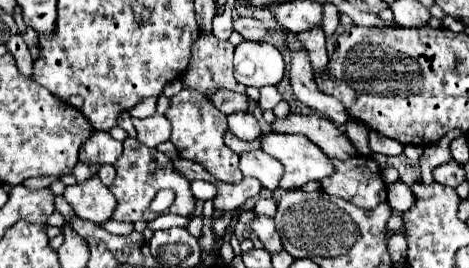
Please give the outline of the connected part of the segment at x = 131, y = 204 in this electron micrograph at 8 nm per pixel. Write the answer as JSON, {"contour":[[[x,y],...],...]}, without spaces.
{"contour":[[[127,138],[127,140],[123,142],[123,154],[121,154],[121,158],[115,162],[115,170],[117,170],[115,182],[109,186],[111,194],[113,194],[113,196],[117,198],[117,202],[119,202],[119,206],[117,206],[117,210],[115,210],[115,216],[113,216],[115,220],[121,220],[121,222],[137,222],[137,220],[151,222],[151,220],[155,220],[157,216],[161,216],[161,214],[153,212],[153,210],[149,208],[149,204],[151,204],[151,200],[155,198],[155,194],[157,194],[159,190],[163,190],[163,188],[171,188],[171,190],[175,190],[175,194],[177,194],[173,206],[167,208],[165,214],[189,216],[189,214],[195,212],[195,196],[193,196],[193,192],[191,192],[191,182],[189,182],[179,170],[175,170],[175,168],[173,168],[173,162],[171,162],[165,154],[161,154],[159,150],[155,150],[155,148],[149,150],[147,146],[143,146],[143,144],[137,142],[135,138]]]}

